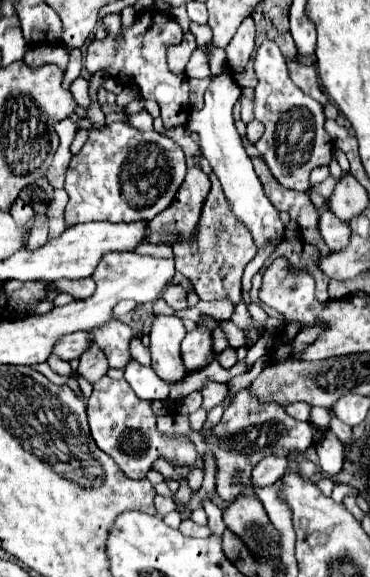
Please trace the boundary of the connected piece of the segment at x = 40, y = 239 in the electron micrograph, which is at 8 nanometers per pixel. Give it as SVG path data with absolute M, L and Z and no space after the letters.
M42 217L42 225L36 225L36 229L30 235L28 241L28 249L40 249L40 245L44 245L48 239L48 217Z

